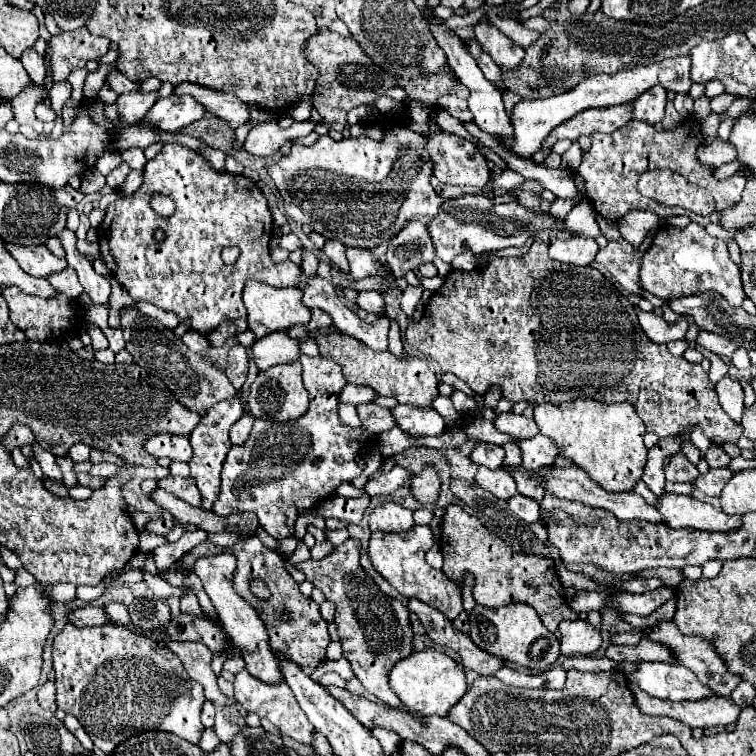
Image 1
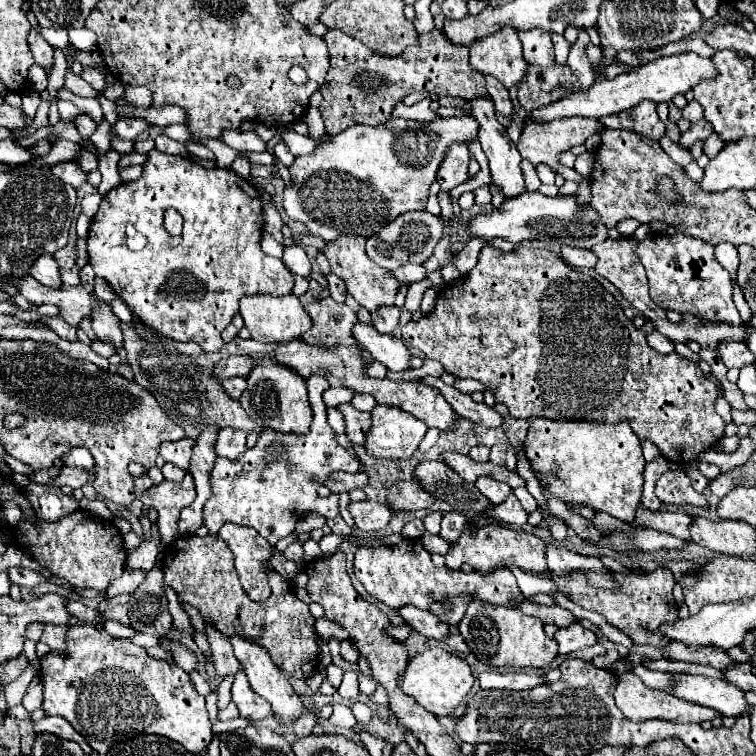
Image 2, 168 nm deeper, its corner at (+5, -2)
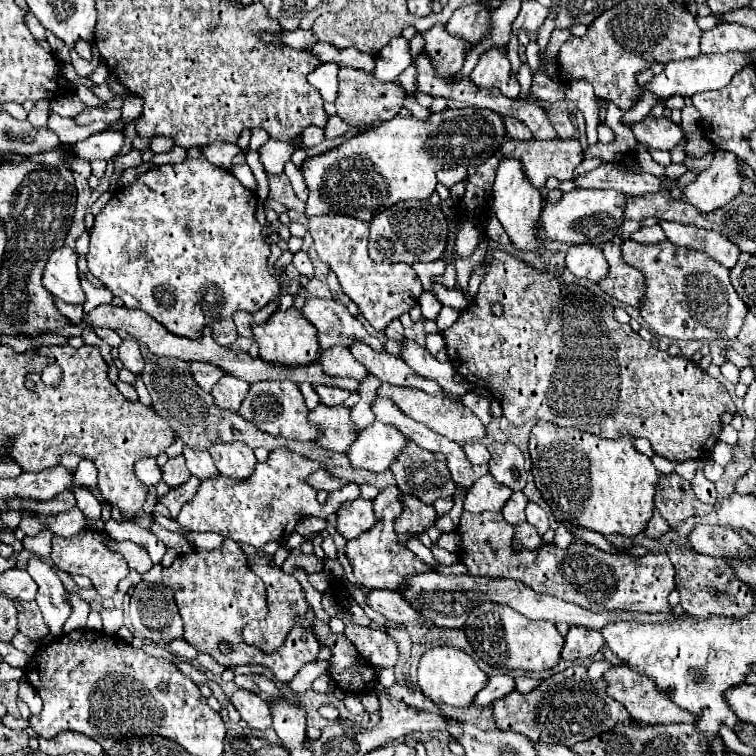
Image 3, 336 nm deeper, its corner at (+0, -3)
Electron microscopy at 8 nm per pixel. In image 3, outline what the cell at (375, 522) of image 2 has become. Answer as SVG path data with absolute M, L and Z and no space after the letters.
M358 498L358 500L346 502L336 512L336 532L346 540L360 536L372 526L374 526L374 514L372 514L370 500Z

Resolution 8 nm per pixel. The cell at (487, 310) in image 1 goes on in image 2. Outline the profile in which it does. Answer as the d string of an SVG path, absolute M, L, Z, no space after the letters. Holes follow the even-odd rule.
M485 245L479 257L479 263L471 269L471 273L459 277L453 283L447 283L443 287L443 291L437 297L435 309L431 313L427 313L421 321L417 323L407 323L403 327L403 339L409 347L413 347L415 351L419 351L423 357L427 359L435 359L443 365L445 373L459 377L459 379L477 379L483 385L487 385L493 395L495 401L505 403L509 413L513 417L521 417L521 419L531 419L531 417L549 417L549 419L587 419L587 421L629 421L631 429L637 433L637 437L649 439L653 441L665 459L673 461L673 463L687 463L691 459L697 459L697 455L701 451L711 449L715 443L719 443L725 437L725 421L715 413L715 399L717 399L717 387L711 379L707 379L703 375L703 371L699 369L697 363L671 353L671 355L661 355L657 351L653 351L647 341L645 341L645 331L637 329L633 325L631 319L625 317L621 303L589 273L589 271L575 271L569 265L563 263L563 259L559 259L557 255L545 248L532 248L524 245L517 245L512 252L502 252L491 245ZM495 279L507 279L513 285L495 285Z

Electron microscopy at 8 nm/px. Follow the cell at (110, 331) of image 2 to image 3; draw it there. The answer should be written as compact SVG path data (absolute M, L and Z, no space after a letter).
M126 338L120 344L118 352L120 352L120 360L122 360L122 364L124 364L126 370L130 370L132 374L142 374L142 370L144 370L144 358L140 354L140 346L136 344L136 340Z

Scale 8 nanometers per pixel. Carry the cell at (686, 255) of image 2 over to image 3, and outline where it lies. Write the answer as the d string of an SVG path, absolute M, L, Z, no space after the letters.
M624 240L622 260L644 274L646 290L640 302L640 316L652 332L672 340L734 340L746 318L746 304L734 292L728 270L702 252L690 252L670 242L642 248Z

